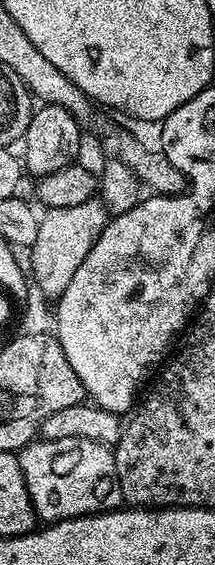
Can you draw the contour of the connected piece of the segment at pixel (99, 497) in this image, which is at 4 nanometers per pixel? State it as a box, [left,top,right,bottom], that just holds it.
[18,438,121,523]

